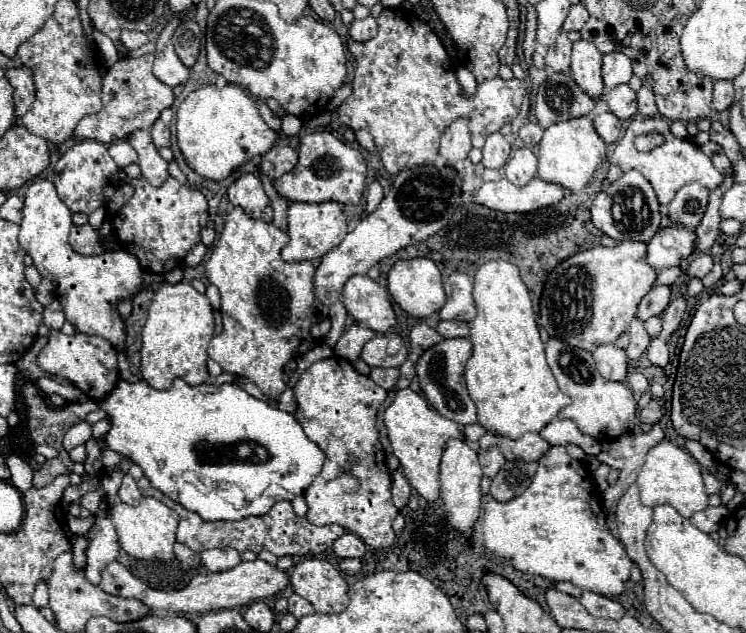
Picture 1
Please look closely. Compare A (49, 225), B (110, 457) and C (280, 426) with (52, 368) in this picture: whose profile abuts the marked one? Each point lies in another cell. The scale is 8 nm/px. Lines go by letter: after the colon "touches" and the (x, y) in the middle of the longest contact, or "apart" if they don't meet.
A: touches (99, 336)
B: apart
C: touches (110, 391)

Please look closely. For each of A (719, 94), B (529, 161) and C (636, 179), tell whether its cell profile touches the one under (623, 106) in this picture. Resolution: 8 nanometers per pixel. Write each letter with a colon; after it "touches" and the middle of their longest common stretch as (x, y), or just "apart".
A: apart
B: apart
C: apart

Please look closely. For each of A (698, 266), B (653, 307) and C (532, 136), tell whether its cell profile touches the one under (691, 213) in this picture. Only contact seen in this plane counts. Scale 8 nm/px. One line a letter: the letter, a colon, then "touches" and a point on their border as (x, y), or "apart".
A: apart
B: apart
C: apart

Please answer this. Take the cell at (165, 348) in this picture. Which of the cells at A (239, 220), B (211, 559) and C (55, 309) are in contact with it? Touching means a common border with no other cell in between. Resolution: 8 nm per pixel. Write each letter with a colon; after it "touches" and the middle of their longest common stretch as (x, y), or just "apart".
A: touches (207, 346)
B: apart
C: apart

